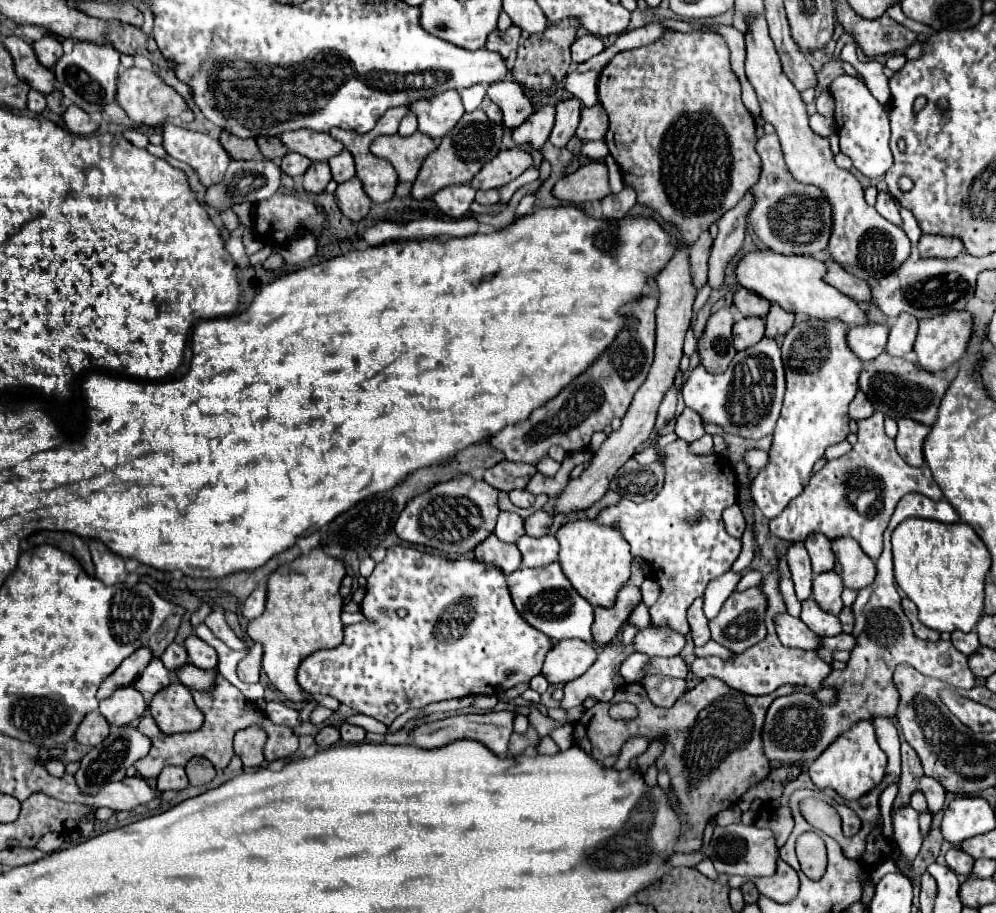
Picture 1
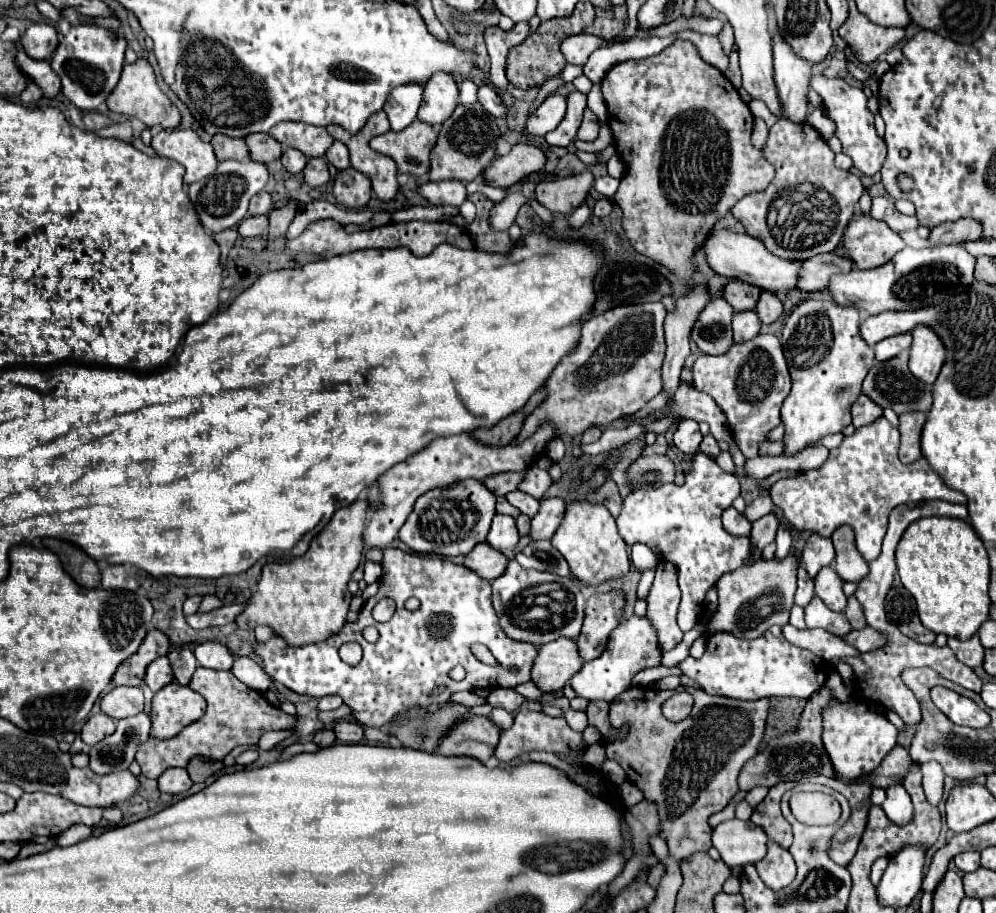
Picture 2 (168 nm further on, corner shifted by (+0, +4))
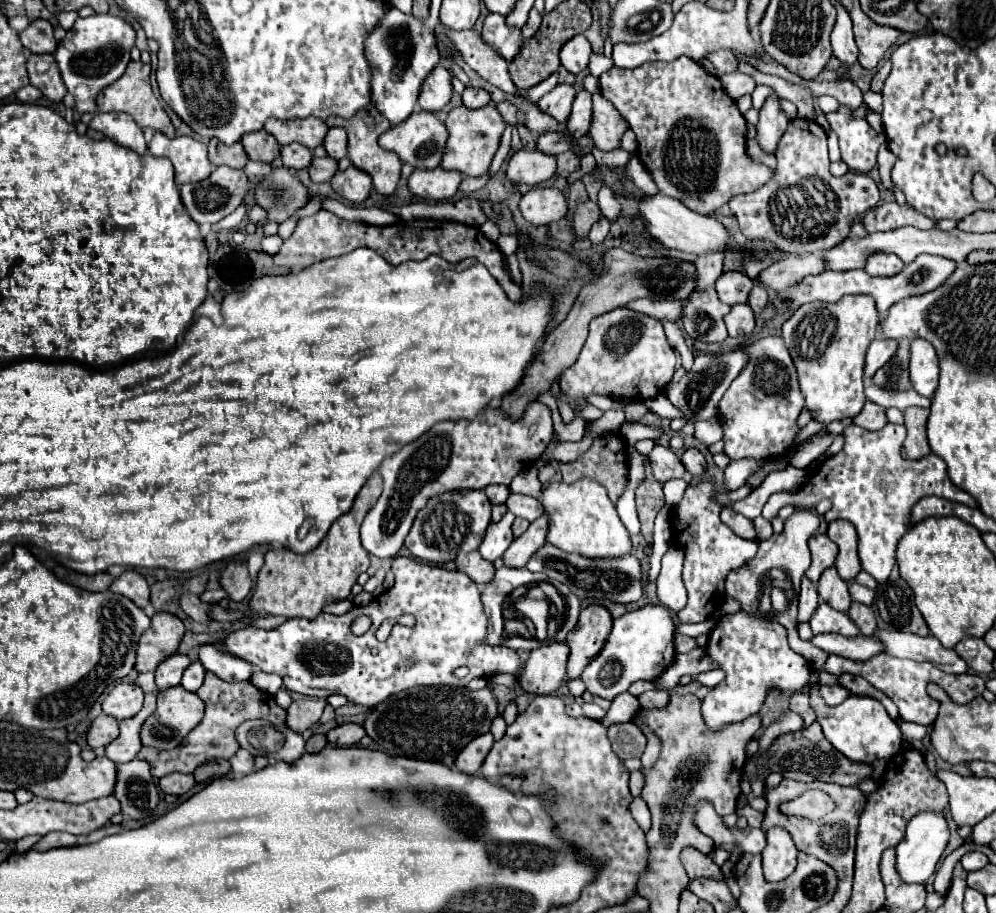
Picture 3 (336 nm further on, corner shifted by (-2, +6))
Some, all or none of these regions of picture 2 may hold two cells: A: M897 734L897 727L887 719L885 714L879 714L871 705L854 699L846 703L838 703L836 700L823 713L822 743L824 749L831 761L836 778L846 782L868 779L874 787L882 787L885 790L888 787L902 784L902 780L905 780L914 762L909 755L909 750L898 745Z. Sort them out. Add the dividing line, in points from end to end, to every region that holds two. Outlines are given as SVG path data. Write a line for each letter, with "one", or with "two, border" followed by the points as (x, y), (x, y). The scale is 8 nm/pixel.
A: two, border (897, 743), (881, 761), (867, 778)

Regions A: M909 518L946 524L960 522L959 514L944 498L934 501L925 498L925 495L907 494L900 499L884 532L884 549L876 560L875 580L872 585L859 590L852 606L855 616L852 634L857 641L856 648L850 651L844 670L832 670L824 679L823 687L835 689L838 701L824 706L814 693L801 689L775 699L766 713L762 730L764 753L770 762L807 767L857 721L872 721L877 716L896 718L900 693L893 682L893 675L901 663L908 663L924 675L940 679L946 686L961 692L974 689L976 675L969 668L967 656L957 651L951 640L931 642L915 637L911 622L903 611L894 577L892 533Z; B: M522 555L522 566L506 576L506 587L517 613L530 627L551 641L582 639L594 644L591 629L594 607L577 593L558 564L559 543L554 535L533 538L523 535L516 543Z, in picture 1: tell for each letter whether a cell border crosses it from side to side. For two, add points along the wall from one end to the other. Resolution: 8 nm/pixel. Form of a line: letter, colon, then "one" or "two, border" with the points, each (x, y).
A: one
B: two, border (557, 562), (537, 567), (522, 566)

